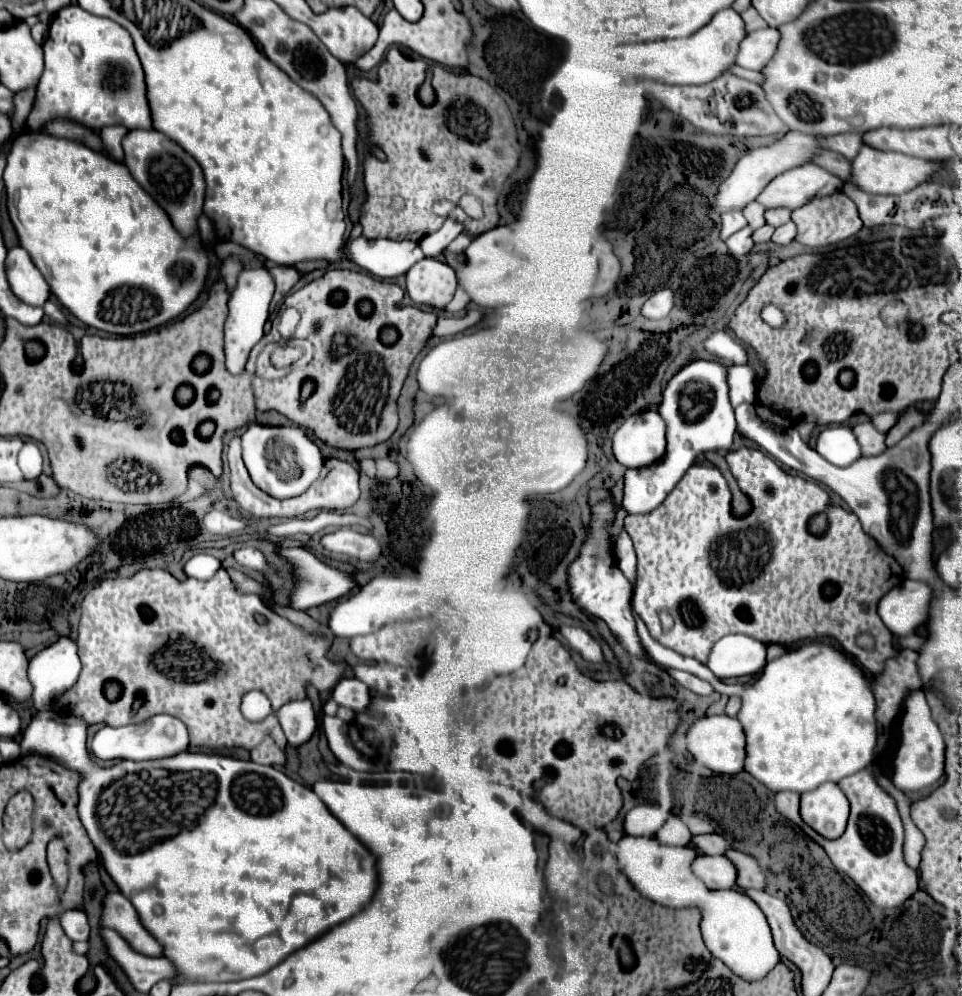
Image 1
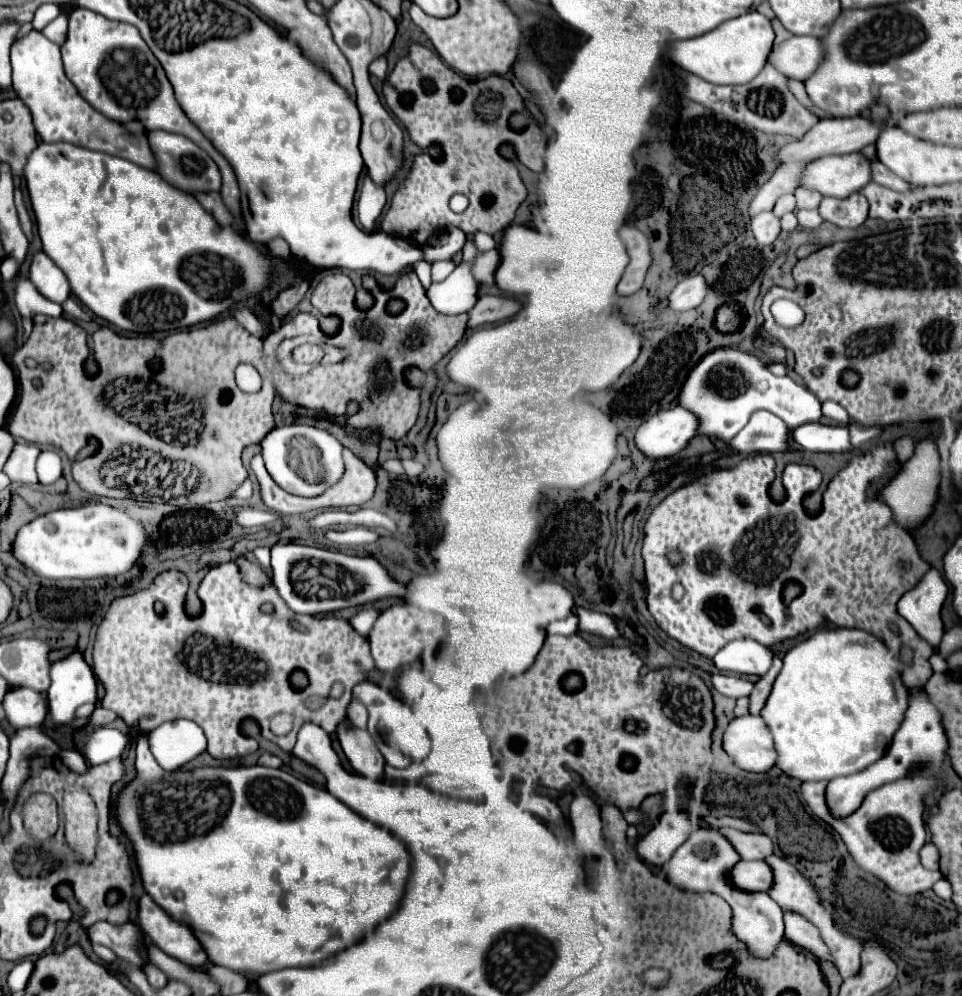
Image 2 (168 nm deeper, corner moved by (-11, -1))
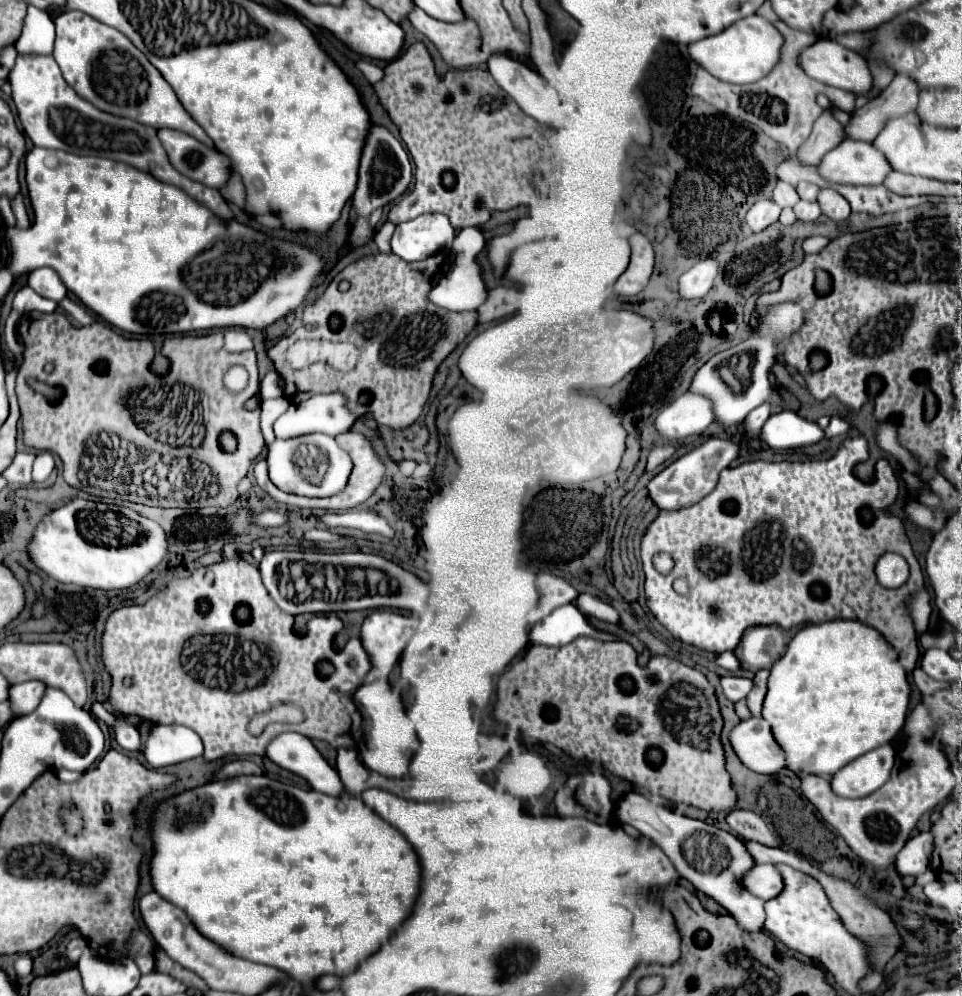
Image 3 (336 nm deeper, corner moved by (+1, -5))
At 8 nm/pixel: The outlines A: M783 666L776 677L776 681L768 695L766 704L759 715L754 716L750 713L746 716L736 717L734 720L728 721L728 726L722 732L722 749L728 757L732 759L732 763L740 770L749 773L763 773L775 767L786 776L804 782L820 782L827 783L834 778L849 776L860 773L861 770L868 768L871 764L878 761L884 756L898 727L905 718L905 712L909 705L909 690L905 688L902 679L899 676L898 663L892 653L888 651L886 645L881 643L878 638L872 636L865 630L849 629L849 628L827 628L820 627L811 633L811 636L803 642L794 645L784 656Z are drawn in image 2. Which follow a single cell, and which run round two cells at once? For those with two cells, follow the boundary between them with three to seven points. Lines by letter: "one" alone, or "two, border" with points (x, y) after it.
A: two, border (759, 714), (769, 731), (774, 746), (775, 766)

